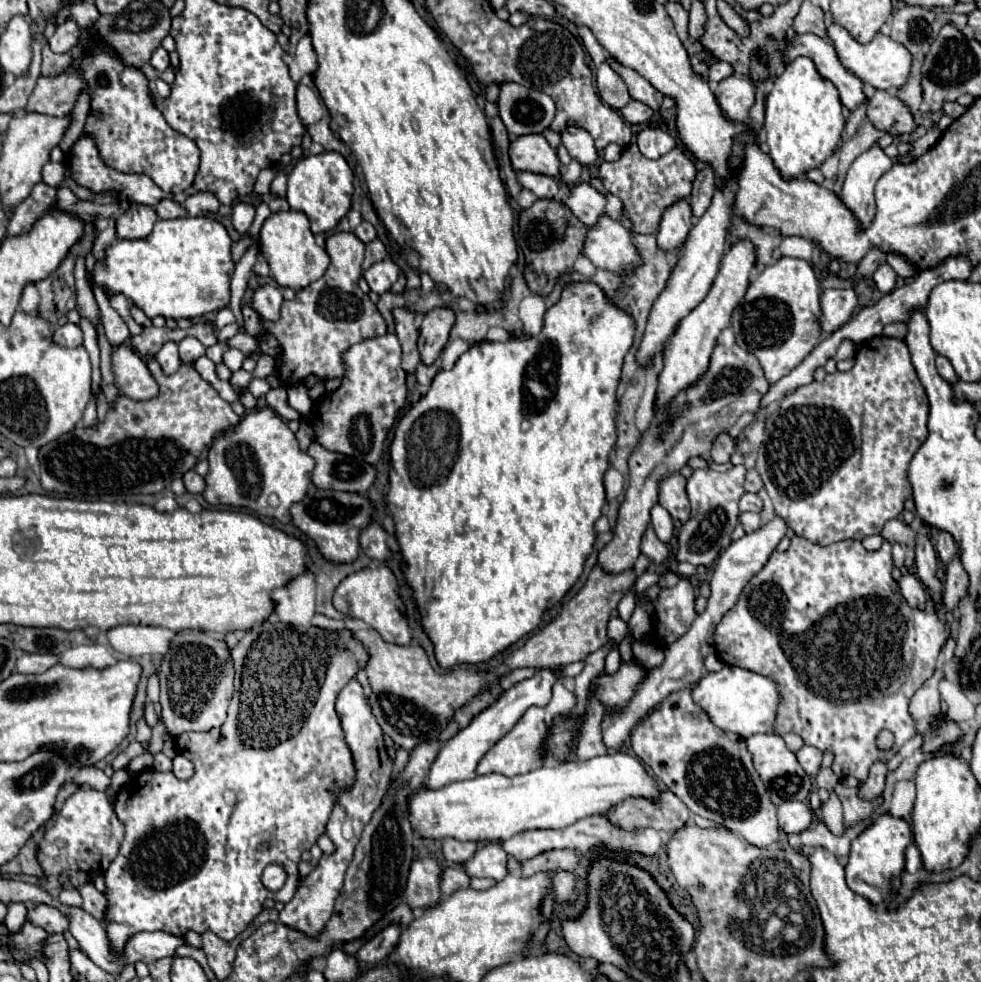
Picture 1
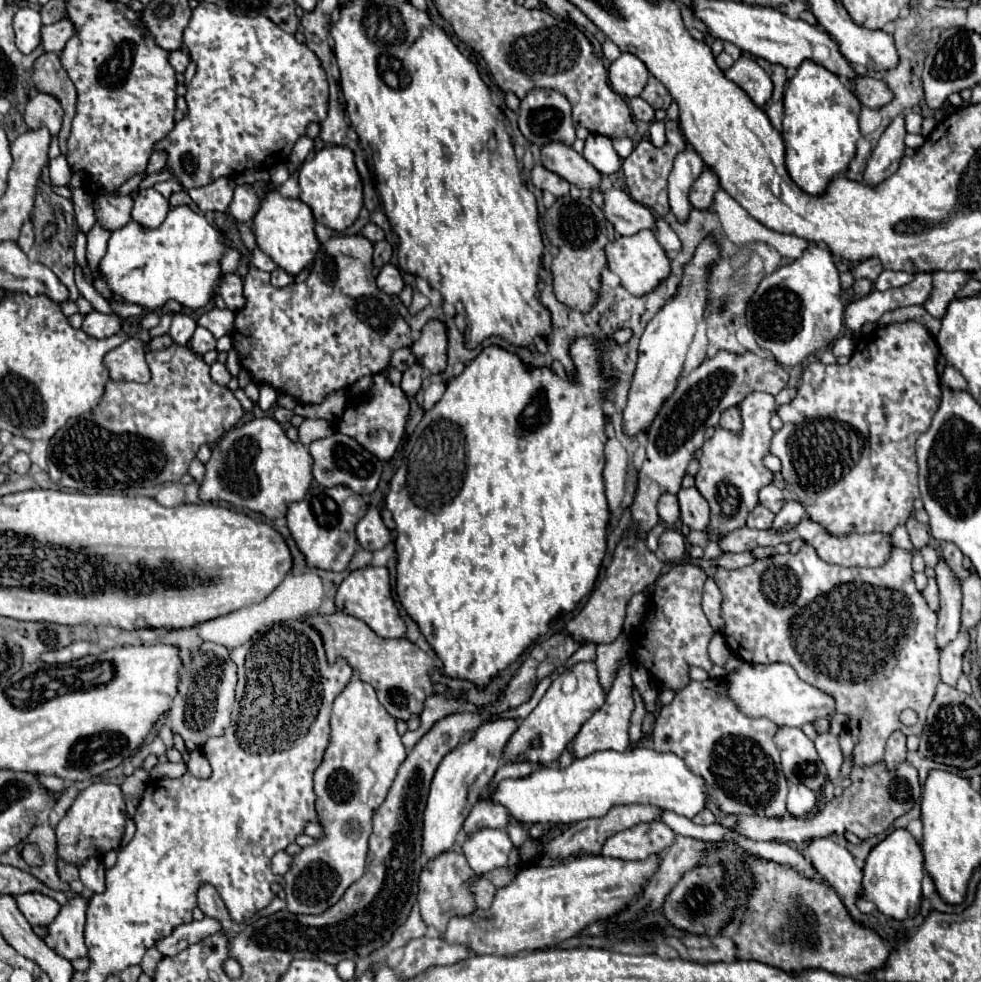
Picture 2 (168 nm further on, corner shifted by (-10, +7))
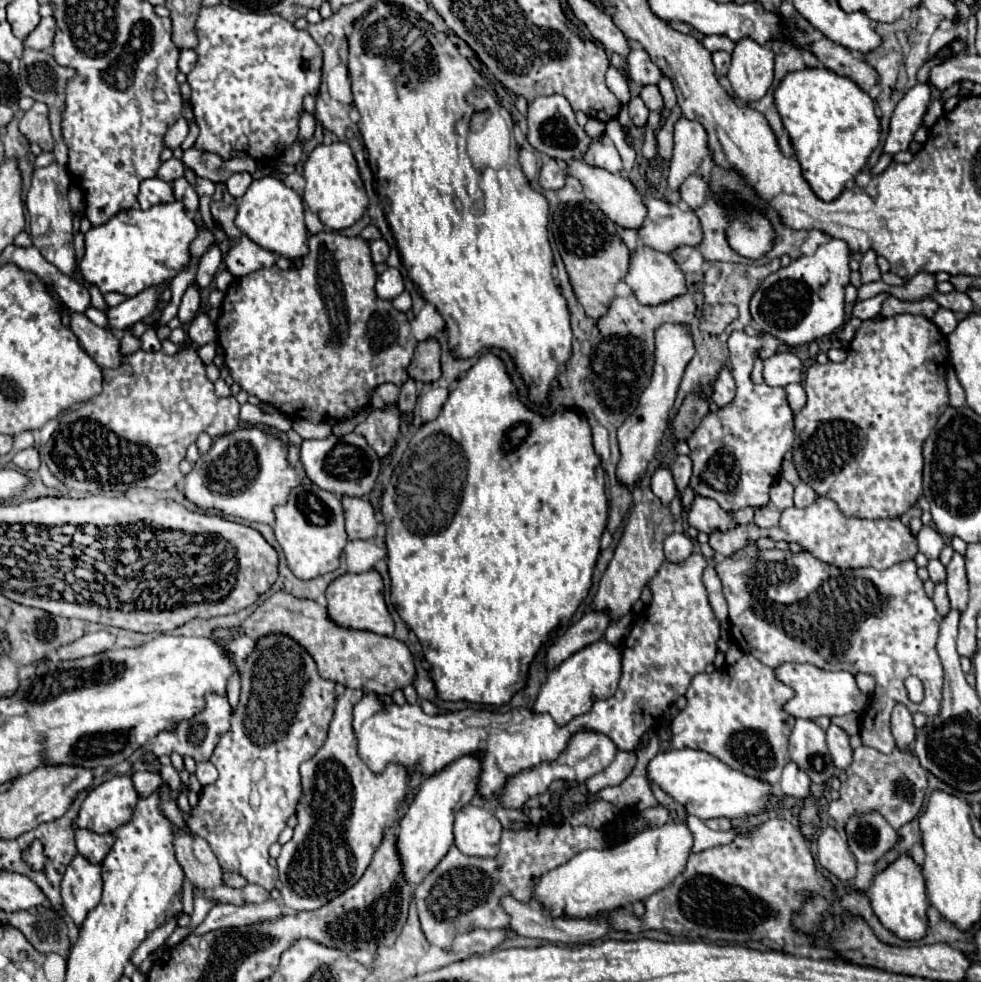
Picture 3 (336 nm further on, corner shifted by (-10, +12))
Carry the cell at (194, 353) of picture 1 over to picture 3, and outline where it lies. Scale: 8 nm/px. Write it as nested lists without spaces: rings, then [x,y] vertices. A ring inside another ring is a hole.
[[[202,312],[190,322],[188,338],[194,346],[204,346],[208,342],[216,342],[216,328],[214,328],[212,320],[208,318],[208,314]]]

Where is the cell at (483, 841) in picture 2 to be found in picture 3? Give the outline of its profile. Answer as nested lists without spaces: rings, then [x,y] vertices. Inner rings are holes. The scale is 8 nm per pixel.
[[[468,804],[454,820],[454,844],[468,856],[496,856],[502,824],[492,808]]]

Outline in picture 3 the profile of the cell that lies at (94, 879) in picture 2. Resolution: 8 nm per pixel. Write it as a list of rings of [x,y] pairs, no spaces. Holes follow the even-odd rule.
[[[84,828],[76,830],[78,852],[82,856],[86,856],[88,860],[94,860],[94,864],[100,864],[104,860],[112,842],[114,842],[114,838],[110,834],[96,834],[96,832],[84,830]]]

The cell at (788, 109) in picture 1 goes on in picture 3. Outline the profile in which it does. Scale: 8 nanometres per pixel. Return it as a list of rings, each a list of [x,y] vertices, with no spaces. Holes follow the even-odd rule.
[[[804,68],[798,72],[790,72],[782,78],[778,88],[774,90],[774,106],[782,118],[784,128],[790,134],[794,154],[802,166],[802,174],[812,186],[814,194],[824,202],[836,200],[844,188],[848,188],[854,178],[866,166],[870,154],[880,142],[880,118],[876,116],[874,100],[850,78],[838,76],[828,68]]]

